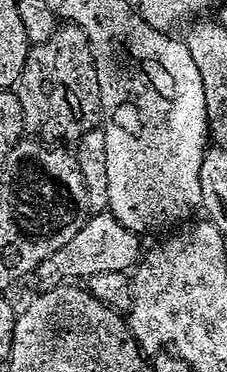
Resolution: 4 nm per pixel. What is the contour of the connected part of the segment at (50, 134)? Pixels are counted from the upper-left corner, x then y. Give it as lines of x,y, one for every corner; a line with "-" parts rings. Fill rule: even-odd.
60,24
49,38
35,43
24,61
18,93
22,100
25,131
45,144
75,144
80,141
83,134
97,129
102,118
100,85
96,57
86,32
82,32
80,26

